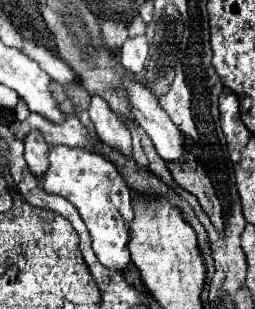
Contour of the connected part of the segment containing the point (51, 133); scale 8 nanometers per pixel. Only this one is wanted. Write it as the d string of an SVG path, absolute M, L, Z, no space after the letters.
M32 113L24 123L20 123L20 129L16 131L16 137L24 139L24 135L30 129L38 129L48 145L68 145L68 147L84 147L84 149L94 149L90 145L90 139L86 135L86 129L82 123L76 119L76 115L64 115L62 123L54 123L42 115Z

